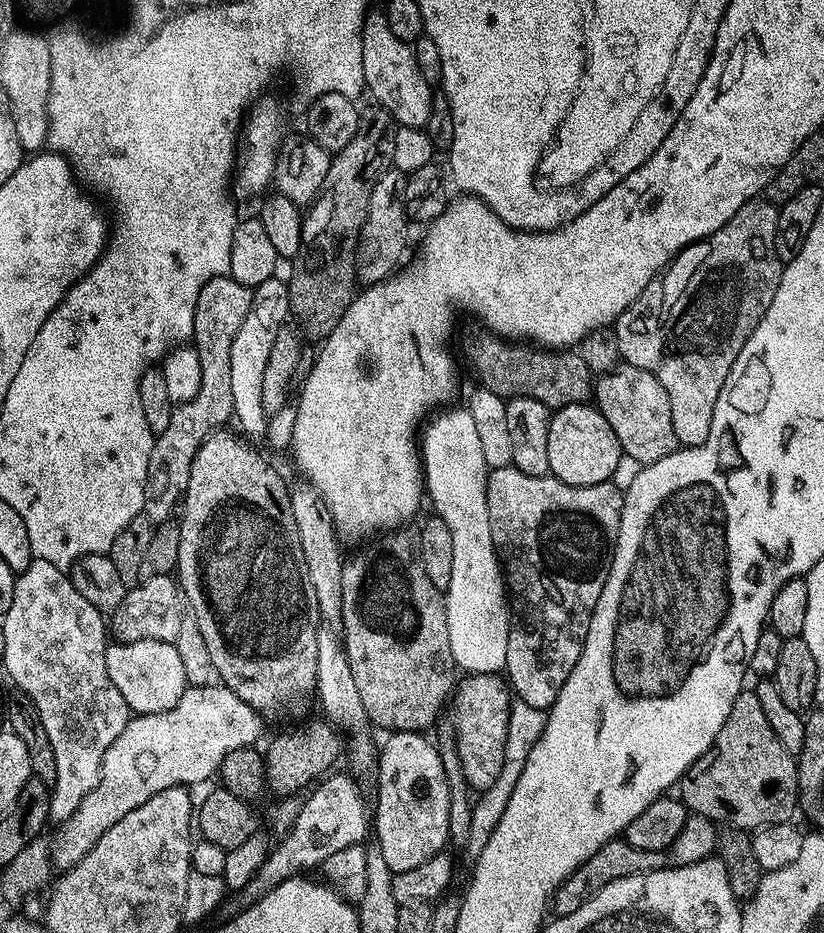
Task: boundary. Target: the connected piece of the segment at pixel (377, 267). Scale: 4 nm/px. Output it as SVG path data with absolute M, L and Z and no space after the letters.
M390 166L375 180L374 189L371 190L370 205L360 232L354 267L357 281L365 287L378 284L393 275L403 261L410 229L404 202L407 180L407 173Z

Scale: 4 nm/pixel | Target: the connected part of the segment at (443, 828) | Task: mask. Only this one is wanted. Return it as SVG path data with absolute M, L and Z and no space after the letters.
M393 732L389 740L378 748L376 770L376 808L374 804L375 843L390 871L394 874L414 870L422 862L430 862L438 853L445 851L448 840L448 827L452 824L452 792L448 789L448 772L440 752L419 732Z

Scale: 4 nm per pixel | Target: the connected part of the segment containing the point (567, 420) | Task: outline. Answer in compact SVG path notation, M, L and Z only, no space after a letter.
M591 403L571 404L553 411L550 434L546 437L546 454L550 457L549 473L570 486L607 484L622 455L618 434L610 430L610 422Z

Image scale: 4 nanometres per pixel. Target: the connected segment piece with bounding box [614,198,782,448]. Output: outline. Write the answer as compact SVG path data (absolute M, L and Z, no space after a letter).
M767 198L747 200L738 210L738 214L734 214L734 218L726 222L726 226L714 230L714 234L710 234L705 240L698 240L682 249L659 277L652 280L650 286L646 286L646 290L642 290L636 301L616 320L614 327L621 361L630 366L638 366L642 370L650 370L650 374L654 374L654 378L658 378L658 382L662 382L663 388L666 389L666 398L670 398L670 418L674 421L674 438L677 445L693 448L702 446L706 438L710 438L710 422L714 422L714 406L718 406L718 394L722 394L722 386L726 386L726 374L730 374L730 366L734 366L738 354L742 354L742 346L746 346L750 334L766 314L770 302L774 302L774 290L778 290L782 271L782 261L774 250L774 230L777 222L778 208L771 200Z

